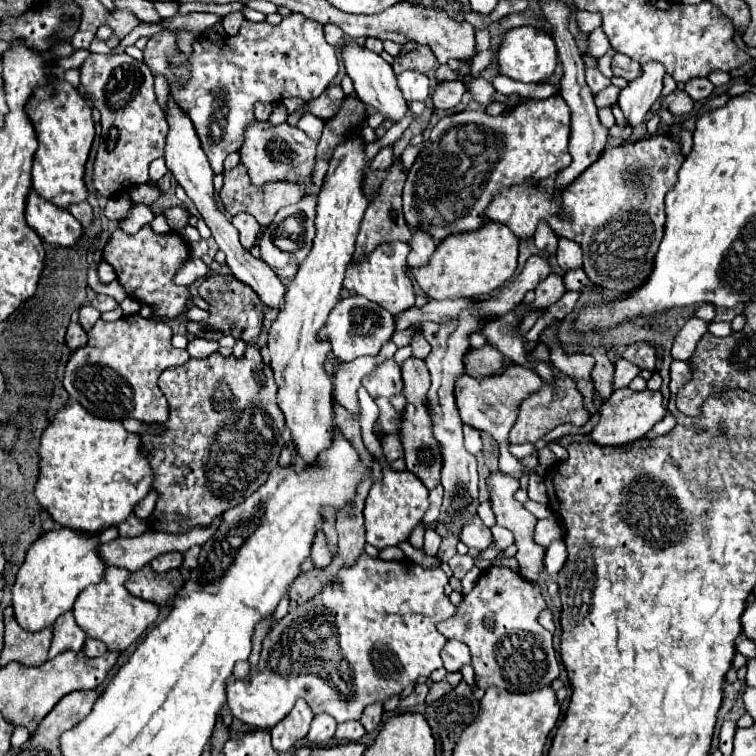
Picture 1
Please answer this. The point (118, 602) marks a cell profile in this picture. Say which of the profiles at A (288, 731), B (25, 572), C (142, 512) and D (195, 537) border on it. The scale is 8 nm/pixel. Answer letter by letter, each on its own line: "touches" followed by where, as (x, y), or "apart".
A: apart
B: touches (89, 586)
C: apart
D: touches (119, 567)

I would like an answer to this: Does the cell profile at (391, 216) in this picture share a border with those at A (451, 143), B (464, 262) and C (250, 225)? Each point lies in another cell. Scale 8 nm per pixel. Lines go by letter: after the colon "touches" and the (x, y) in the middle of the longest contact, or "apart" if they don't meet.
A: touches (401, 202)
B: apart
C: apart

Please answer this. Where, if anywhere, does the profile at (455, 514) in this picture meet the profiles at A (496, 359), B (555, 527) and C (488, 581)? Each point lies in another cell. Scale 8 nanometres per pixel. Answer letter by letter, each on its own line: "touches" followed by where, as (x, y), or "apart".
A: touches (463, 360)
B: apart
C: apart

